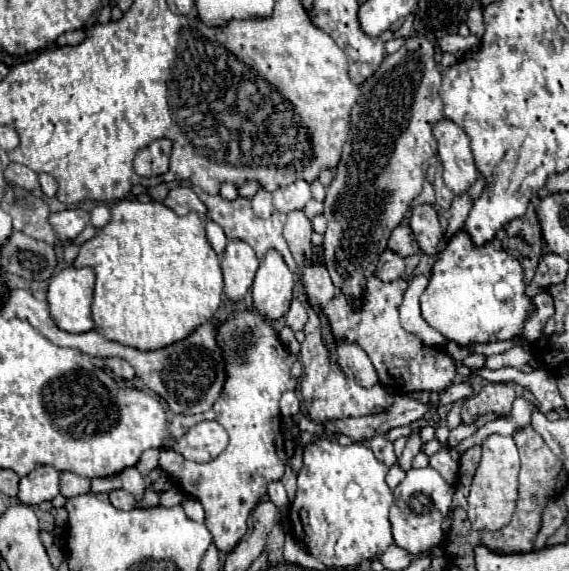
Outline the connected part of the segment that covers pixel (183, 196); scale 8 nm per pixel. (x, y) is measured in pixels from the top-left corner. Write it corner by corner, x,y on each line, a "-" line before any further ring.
185,186
173,188
163,204
167,204
167,206
169,206
173,212
177,212
179,216
183,216
183,214
187,214
189,210
193,210
193,212
199,214
201,220
207,218
207,206
199,200
199,196
197,196
191,188
185,188

